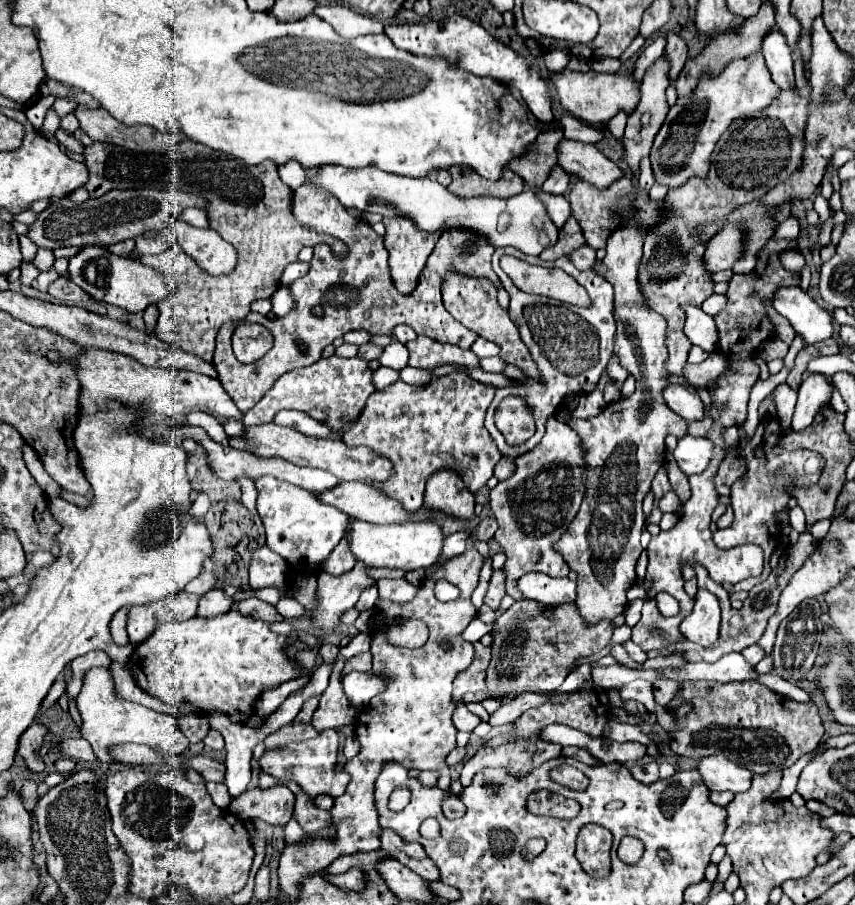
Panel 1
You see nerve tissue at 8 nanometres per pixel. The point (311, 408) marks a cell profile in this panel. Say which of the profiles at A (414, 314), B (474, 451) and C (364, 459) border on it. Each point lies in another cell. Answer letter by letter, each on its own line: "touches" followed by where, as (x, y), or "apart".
A: touches (270, 388)
B: touches (365, 403)
C: touches (258, 424)

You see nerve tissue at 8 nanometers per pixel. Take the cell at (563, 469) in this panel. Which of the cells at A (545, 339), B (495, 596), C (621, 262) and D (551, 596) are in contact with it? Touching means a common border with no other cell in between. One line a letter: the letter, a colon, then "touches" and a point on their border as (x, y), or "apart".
A: touches (540, 440)
B: touches (504, 581)
C: touches (582, 498)
D: touches (537, 572)

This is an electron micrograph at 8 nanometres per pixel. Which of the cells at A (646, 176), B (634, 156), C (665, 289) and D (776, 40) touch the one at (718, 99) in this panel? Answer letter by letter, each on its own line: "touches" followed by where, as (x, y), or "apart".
A: touches (652, 168)
B: touches (658, 130)
C: touches (708, 161)
D: touches (769, 71)

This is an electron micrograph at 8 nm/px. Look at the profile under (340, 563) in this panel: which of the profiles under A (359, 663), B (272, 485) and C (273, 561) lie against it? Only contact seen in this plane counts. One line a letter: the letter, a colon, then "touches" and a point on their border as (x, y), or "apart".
A: apart
B: touches (330, 552)
C: apart

